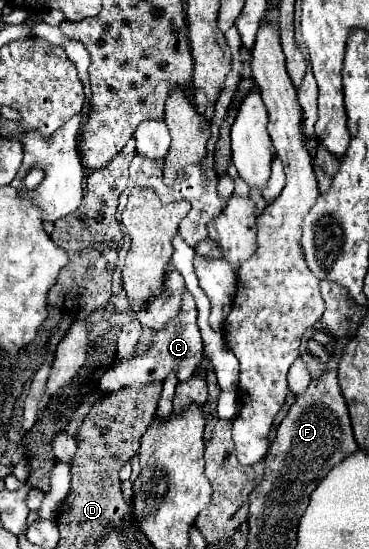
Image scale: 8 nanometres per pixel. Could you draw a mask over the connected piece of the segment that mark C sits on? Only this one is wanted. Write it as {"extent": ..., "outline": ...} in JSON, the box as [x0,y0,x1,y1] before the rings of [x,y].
{"extent":[99,293,207,391],"outline":[[[189,293],[183,295],[183,307],[177,317],[173,317],[161,331],[153,333],[153,345],[143,355],[137,355],[131,361],[119,361],[109,371],[105,371],[99,387],[103,391],[119,391],[123,387],[143,387],[149,383],[163,383],[169,373],[177,373],[179,381],[187,381],[199,371],[207,369],[207,361],[203,357],[203,343],[197,329],[197,307]]]}

